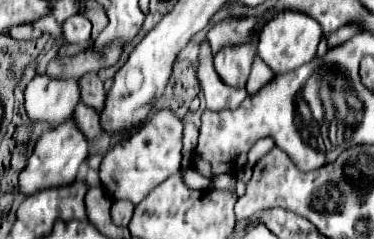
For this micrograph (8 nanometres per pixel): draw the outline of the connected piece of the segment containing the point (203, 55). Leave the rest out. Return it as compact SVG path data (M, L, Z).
M204 42L200 48L198 78L204 90L206 108L212 112L234 110L248 96L246 90L230 90L230 86L222 86L222 82L218 82L218 74L214 74L214 68L212 68L212 50L208 42Z

